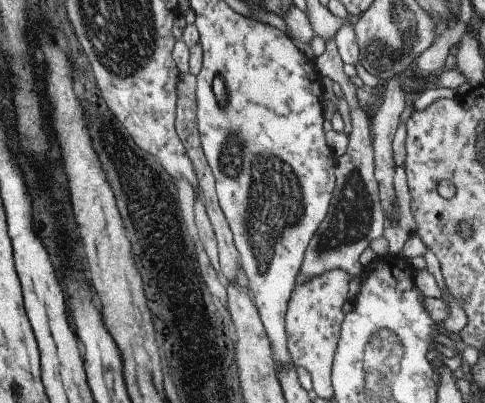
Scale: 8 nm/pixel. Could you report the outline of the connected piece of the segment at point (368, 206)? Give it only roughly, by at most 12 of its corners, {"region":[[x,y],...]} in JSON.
{"region":[[336,39],[312,62],[338,82],[352,121],[330,211],[298,282],[330,269],[361,276],[360,255],[388,226],[371,120]]}

